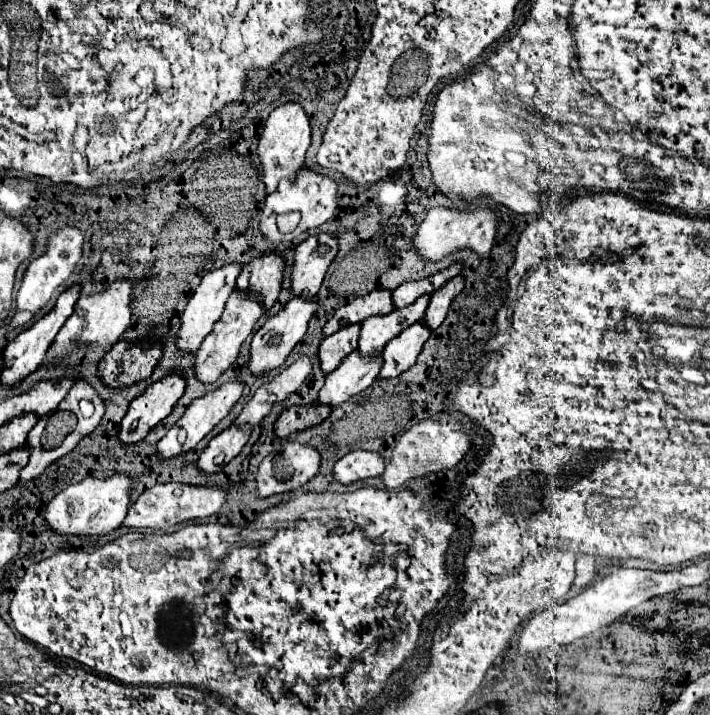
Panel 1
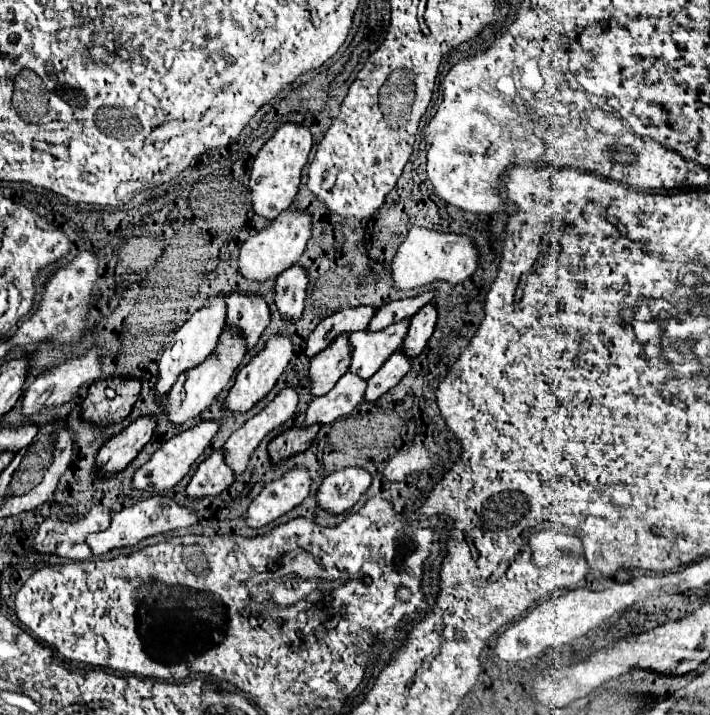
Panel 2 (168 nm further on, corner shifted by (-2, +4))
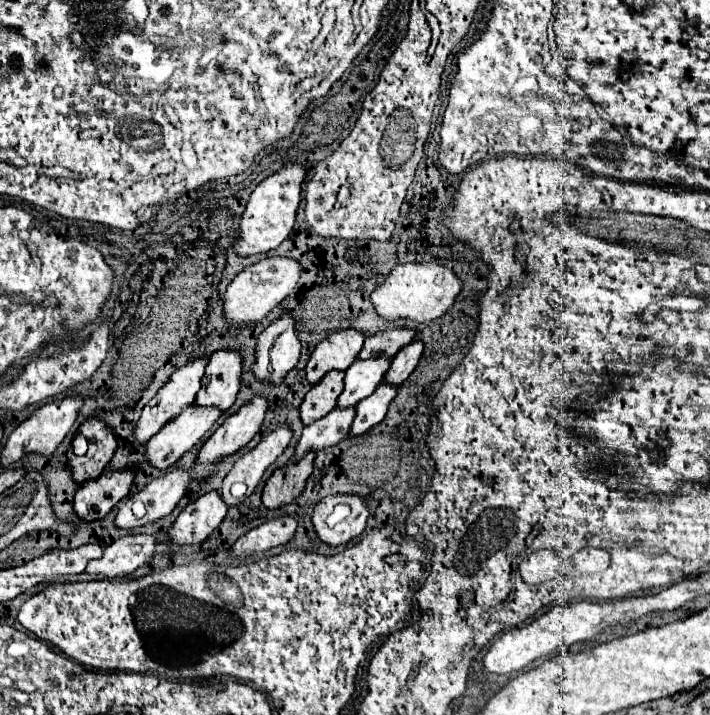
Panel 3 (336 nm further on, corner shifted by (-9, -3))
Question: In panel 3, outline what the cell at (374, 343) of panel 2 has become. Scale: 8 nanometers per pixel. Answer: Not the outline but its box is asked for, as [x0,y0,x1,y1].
[338,356,392,406]

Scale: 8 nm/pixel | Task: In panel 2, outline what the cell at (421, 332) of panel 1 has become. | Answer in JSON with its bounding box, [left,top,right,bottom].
[363,349,411,403]

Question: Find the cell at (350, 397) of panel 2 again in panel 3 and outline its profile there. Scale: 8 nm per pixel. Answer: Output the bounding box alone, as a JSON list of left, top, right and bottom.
[292,406,356,462]

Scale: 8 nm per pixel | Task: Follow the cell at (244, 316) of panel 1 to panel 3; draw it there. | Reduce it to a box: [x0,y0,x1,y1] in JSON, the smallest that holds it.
[146,404,222,468]

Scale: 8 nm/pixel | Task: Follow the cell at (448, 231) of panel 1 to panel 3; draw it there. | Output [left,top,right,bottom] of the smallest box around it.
[370,262,462,322]

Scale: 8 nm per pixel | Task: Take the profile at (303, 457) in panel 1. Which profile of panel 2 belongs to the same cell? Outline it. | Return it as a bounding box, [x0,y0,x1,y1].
[247,467,311,529]

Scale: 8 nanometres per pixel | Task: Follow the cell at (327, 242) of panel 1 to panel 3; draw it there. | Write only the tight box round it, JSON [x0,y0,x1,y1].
[254,310,300,382]

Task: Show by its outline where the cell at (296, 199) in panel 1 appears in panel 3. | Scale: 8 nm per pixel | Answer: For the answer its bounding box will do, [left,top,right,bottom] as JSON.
[224,256,302,330]

